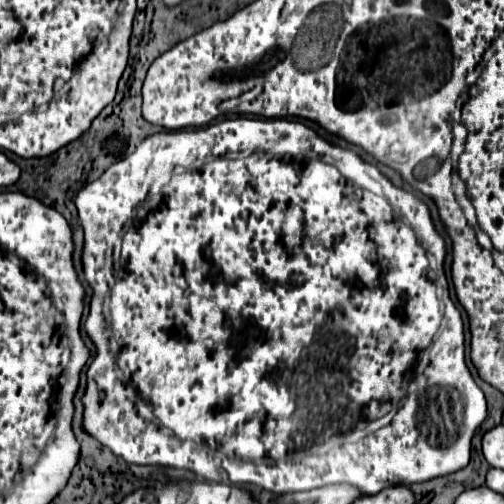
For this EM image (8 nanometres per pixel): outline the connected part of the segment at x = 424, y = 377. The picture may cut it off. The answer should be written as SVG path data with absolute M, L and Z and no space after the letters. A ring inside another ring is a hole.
M232 117L198 130L163 131L144 139L144 143L140 143L140 147L132 155L114 163L96 181L88 183L78 193L76 207L86 239L84 255L82 255L83 272L93 290L84 328L96 345L96 357L88 369L88 387L84 395L84 429L100 443L104 443L114 455L120 455L124 461L134 465L168 465L178 469L190 469L206 481L220 481L222 477L228 477L228 481L234 485L250 483L276 493L294 493L294 491L316 489L322 485L350 483L362 489L366 495L376 495L386 487L428 481L432 477L456 473L468 465L472 437L486 419L486 399L464 363L462 317L460 311L454 307L454 303L448 299L448 282L443 269L446 255L444 239L442 235L438 235L438 231L434 231L430 211L420 199L416 199L412 193L404 189L394 187L374 165L364 163L354 151L334 147L324 139L320 139L318 135L316 137L314 135L316 133L312 133L312 129L308 129L298 121L286 121L286 119L264 121L256 120L256 117ZM228 219L240 219L240 221L244 219L246 223L228 223ZM124 229L126 231L122 237L122 257L120 257L122 273L118 275L110 295L112 325L109 325L104 319L102 305L110 291L108 276L114 276L112 253L116 247L116 239L122 235ZM436 289L445 289L447 293L447 297L442 297L444 315L442 311L440 313L440 301L436 297ZM412 365L426 367L424 371L414 368L415 373L420 373L420 377L416 377L416 385L418 385L416 401L408 401L396 412L391 411L384 415L392 407L396 407L398 401L406 395L406 387L410 385ZM442 387L458 391L464 405L464 419L460 423L456 421L454 427L446 421L444 423L440 421L442 415L446 415L444 407L440 411L440 417L436 417L436 391L440 391ZM338 417L360 417L360 419L358 421L346 419L338 423L336 421ZM442 425L444 429L446 427L456 429L456 431L444 431L444 439L446 437L450 439L446 445L442 445Z

